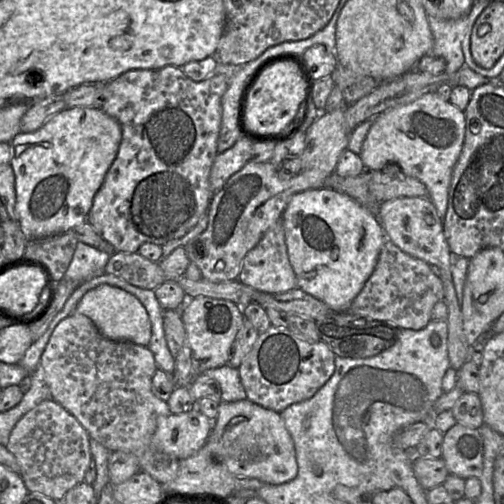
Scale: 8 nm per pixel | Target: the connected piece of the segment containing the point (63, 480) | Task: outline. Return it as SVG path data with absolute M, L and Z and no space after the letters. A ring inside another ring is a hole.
M51 399L38 404L16 423L5 447L17 459L29 492L61 501L67 491L84 481L92 459L89 442L90 436L79 421Z

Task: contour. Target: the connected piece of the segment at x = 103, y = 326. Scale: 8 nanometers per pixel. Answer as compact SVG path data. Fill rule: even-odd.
M108 284L89 290L79 301L74 313L87 316L100 333L114 341L127 341L147 346L151 339L151 323L142 303L131 293Z

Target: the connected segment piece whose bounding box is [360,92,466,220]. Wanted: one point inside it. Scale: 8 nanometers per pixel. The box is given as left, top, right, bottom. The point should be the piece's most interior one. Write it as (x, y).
(425, 138)

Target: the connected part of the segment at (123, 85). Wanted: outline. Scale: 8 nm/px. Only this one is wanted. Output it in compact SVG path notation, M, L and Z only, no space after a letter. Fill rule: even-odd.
M164 66L160 69L132 69L115 79L106 82L103 87L103 103L101 110L115 118L122 130L122 139L115 160L105 175L105 179L94 196L87 222L117 252L135 253L143 243L164 245L172 240L183 237L199 221L208 208L213 196L209 183L211 167L217 156L217 141L222 120L222 96L228 88L229 77L226 74L212 74L202 81L193 81L185 75L181 67Z

